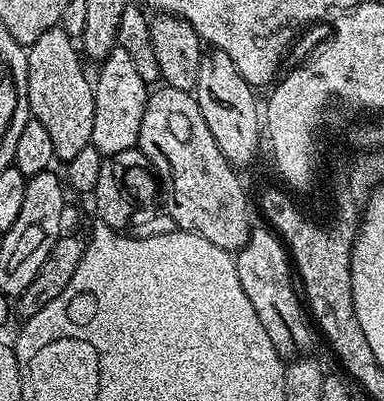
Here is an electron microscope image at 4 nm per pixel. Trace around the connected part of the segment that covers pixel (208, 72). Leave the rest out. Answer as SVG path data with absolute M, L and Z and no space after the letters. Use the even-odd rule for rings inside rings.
M209 48L203 54L194 96L206 127L210 127L210 135L214 135L214 143L218 143L218 151L233 167L250 164L260 149L260 141L262 145L262 109L256 106L252 93L255 93L253 86L242 79L242 71L234 67L234 59L226 51Z

